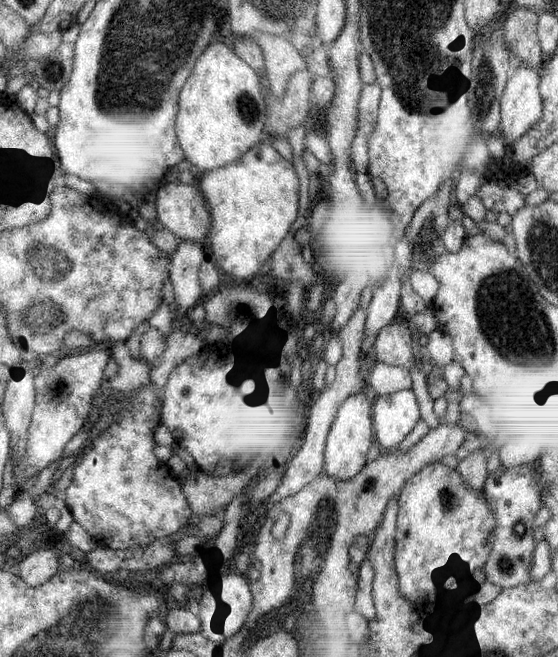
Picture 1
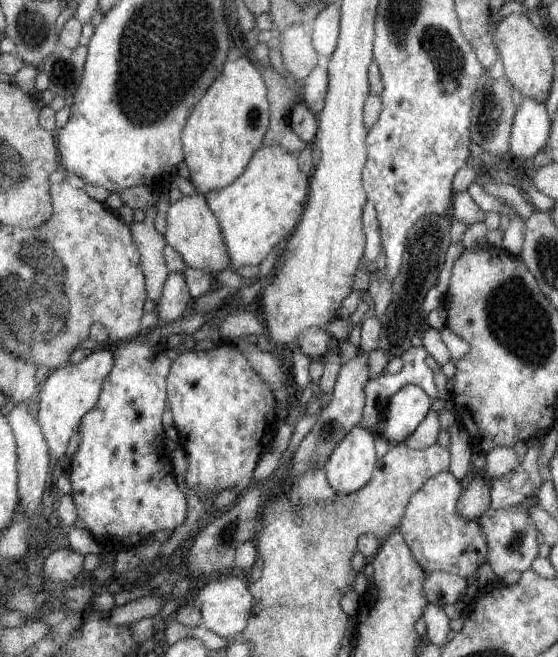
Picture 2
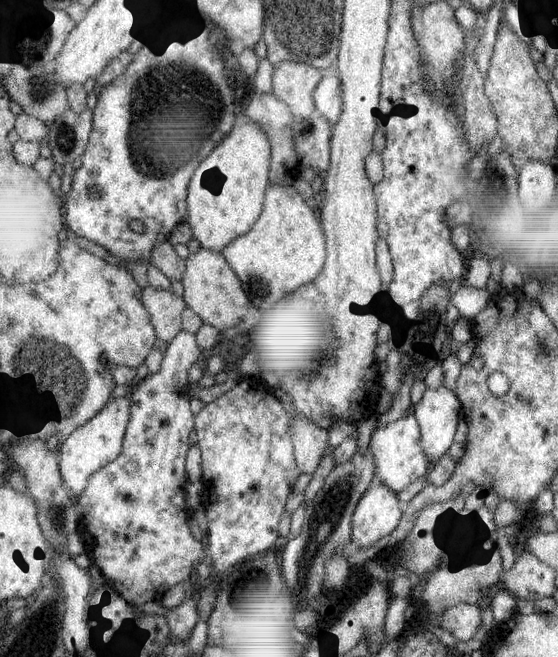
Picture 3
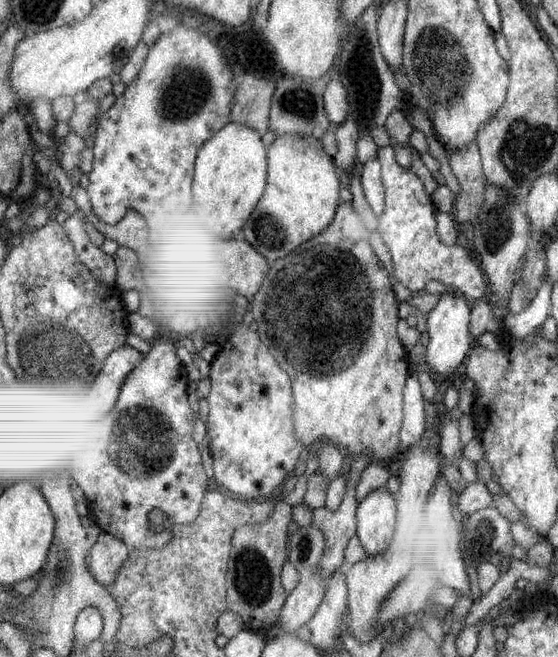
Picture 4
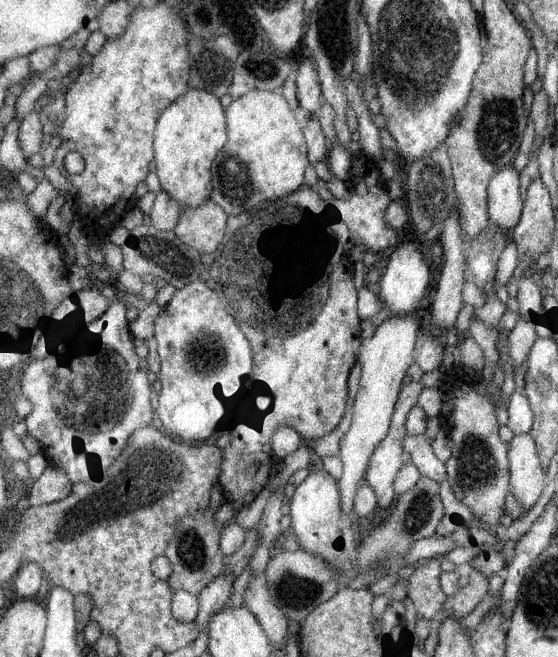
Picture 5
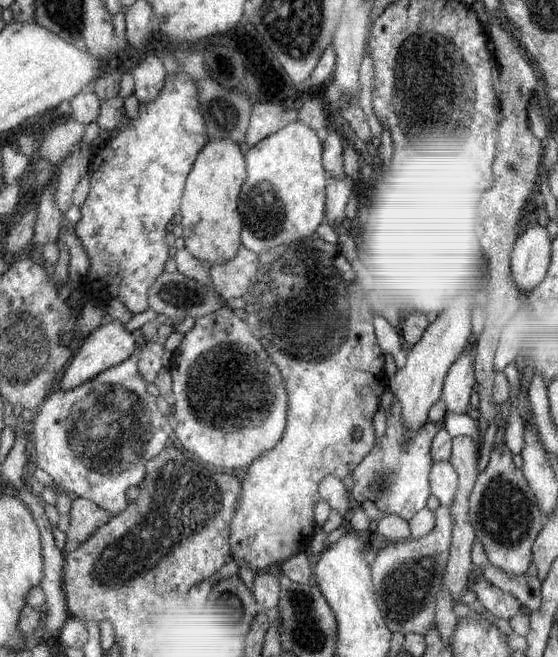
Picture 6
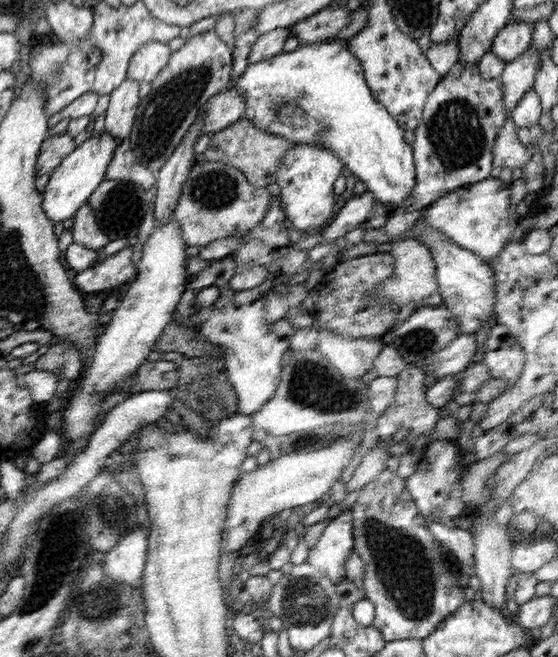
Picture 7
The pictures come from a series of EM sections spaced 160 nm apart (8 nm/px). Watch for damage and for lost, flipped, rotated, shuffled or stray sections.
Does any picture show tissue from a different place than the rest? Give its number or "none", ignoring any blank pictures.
7

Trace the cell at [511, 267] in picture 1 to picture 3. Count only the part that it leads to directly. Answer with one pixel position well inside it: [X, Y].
[516, 442]

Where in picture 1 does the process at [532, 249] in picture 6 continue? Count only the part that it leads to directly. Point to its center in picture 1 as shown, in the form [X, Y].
[522, 100]

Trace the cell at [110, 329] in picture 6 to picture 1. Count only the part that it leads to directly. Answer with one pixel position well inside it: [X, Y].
[64, 392]

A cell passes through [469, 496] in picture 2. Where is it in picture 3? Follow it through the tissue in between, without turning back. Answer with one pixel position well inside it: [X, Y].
[450, 586]

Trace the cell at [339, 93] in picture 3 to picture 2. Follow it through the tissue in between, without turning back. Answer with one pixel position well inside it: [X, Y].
[327, 31]

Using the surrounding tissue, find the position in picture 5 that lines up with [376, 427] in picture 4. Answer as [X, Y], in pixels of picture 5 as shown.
[324, 389]

